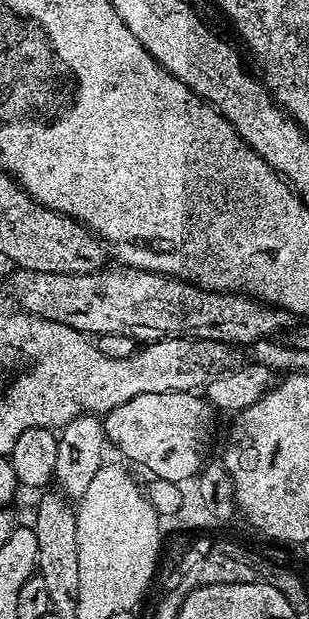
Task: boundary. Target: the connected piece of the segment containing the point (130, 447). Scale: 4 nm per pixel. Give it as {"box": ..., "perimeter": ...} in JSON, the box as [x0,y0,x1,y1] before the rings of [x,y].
{"box":[103,392,215,485],"perimeter":[[[168,392],[139,394],[139,398],[131,398],[131,402],[123,402],[123,406],[104,413],[103,423],[106,441],[127,459],[150,468],[158,480],[184,485],[206,463],[205,447],[213,436],[213,416],[215,409],[204,395]]]}

